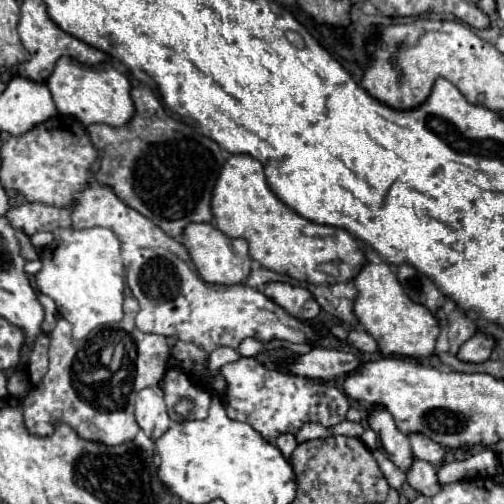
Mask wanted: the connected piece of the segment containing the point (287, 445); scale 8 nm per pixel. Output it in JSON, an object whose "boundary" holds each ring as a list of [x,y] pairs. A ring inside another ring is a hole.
{"boundary":[[[279,435],[279,439],[275,439],[273,443],[275,443],[275,447],[281,449],[281,453],[283,453],[285,459],[289,459],[289,455],[293,453],[293,449],[297,445],[297,441],[295,441],[293,435]]]}

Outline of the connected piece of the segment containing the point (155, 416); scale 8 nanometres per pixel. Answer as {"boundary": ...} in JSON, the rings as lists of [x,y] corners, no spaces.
{"boundary":[[[147,387],[139,391],[135,401],[135,417],[139,427],[151,439],[157,439],[159,435],[163,435],[163,431],[167,431],[167,427],[171,425],[171,419],[167,415],[161,387]]]}

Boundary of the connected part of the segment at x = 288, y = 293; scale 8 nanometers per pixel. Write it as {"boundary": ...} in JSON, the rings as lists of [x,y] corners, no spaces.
{"boundary":[[[267,283],[265,295],[275,299],[275,303],[279,303],[289,315],[295,315],[297,319],[307,321],[319,313],[317,301],[303,287],[293,287],[289,283]]]}

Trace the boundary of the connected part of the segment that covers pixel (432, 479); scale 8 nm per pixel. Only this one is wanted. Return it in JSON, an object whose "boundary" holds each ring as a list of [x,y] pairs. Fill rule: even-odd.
{"boundary":[[[415,459],[413,467],[407,471],[407,483],[417,493],[423,493],[427,497],[433,497],[441,491],[441,483],[437,479],[437,469],[431,463],[419,461],[419,459]]]}

